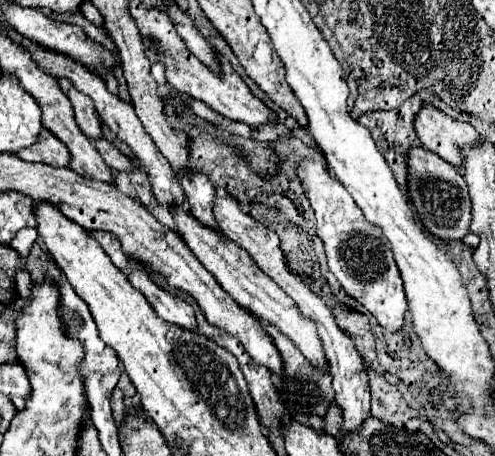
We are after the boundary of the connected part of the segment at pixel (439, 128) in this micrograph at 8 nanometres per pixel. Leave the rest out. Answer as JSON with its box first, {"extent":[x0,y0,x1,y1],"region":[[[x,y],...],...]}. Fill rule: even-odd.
{"extent":[415,104,479,168],"region":[[[429,104],[415,118],[415,132],[427,150],[437,152],[437,156],[455,168],[463,166],[463,148],[479,146],[479,134],[471,124],[451,120],[445,112]]]}

